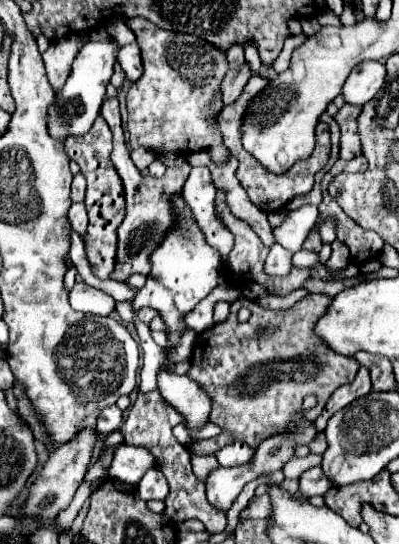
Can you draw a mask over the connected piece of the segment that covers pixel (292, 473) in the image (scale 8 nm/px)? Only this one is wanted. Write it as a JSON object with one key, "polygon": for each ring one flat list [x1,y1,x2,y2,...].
{"polygon":[[310,453,306,457,296,457,296,456,292,457,283,467,285,479,282,483,280,483,280,487,285,489,289,493,294,494,294,491,286,489,288,481,296,481,296,483,298,483,298,491,299,491,300,475,307,469,316,465,320,465,321,463,322,463,322,455]]}

